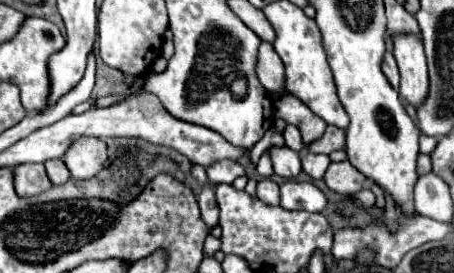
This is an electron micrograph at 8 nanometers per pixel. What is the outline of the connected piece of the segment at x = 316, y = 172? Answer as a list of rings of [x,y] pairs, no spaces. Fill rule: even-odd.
[[[302,151],[302,169],[312,177],[312,179],[322,179],[328,165],[332,163],[328,159],[328,155],[314,155],[314,153],[308,153],[308,151]]]

